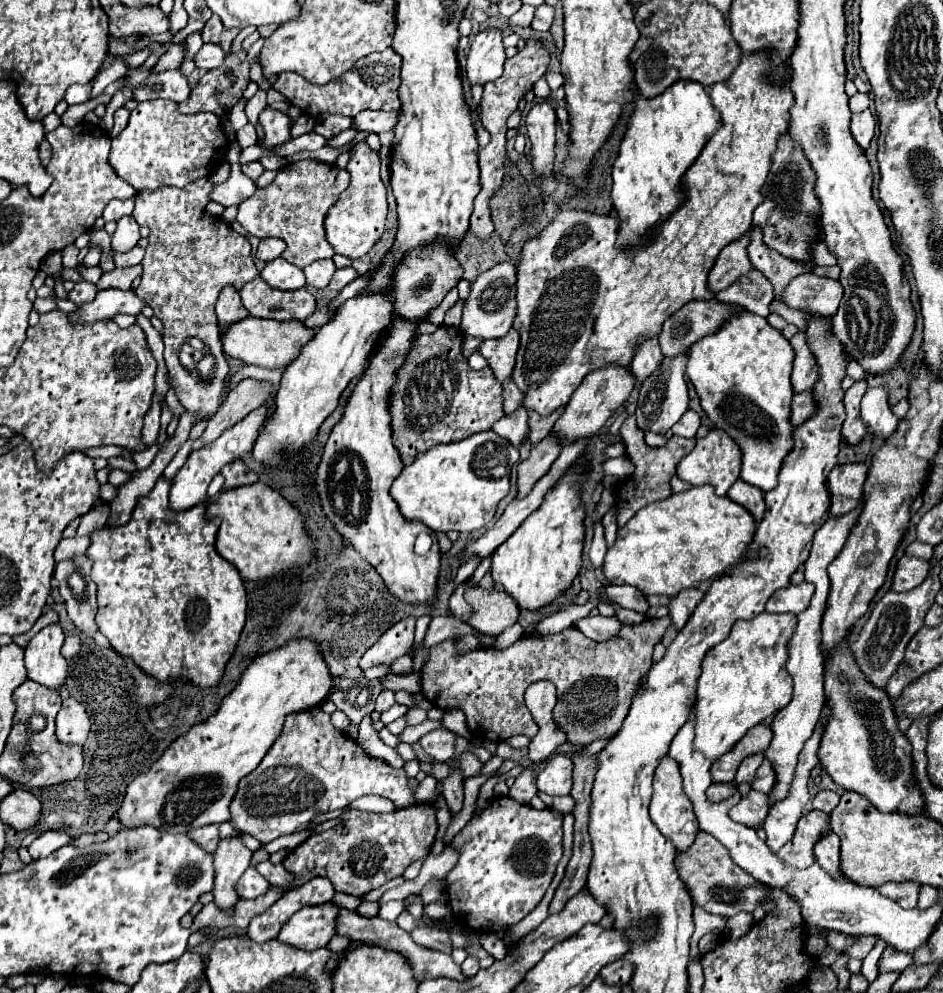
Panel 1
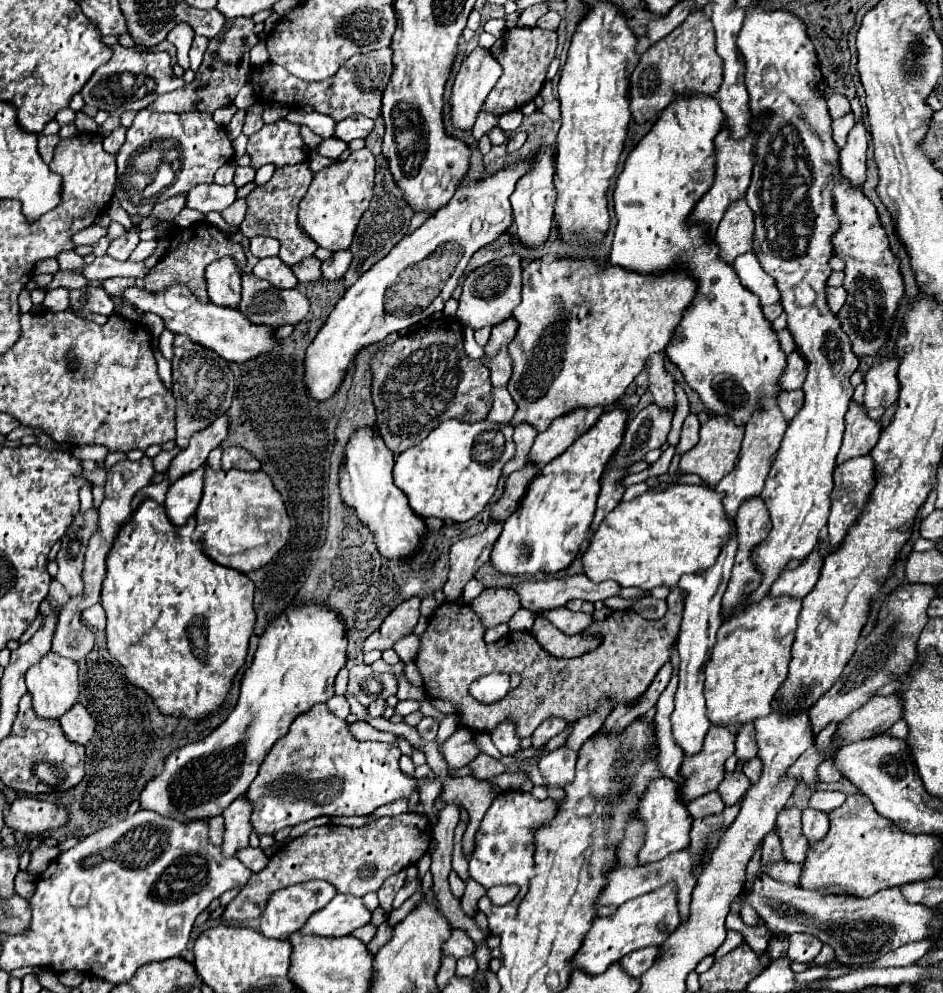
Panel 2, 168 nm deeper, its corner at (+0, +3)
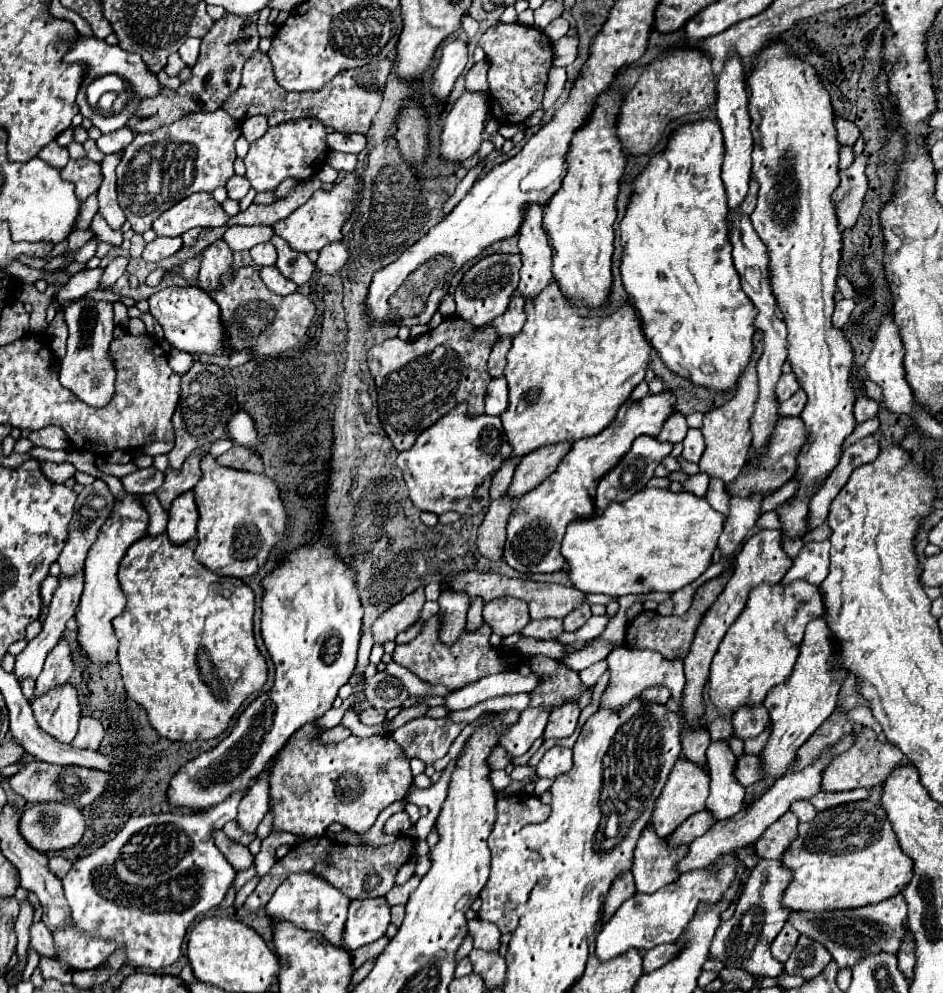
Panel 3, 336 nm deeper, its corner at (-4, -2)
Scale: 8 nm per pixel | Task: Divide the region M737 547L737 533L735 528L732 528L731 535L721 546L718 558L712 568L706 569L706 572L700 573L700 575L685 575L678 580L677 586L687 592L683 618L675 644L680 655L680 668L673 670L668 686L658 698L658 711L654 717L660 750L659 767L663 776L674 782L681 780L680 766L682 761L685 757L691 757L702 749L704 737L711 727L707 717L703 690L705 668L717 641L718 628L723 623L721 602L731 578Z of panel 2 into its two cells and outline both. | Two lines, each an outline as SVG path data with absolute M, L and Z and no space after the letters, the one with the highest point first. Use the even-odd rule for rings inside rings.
M732 528L730 537L721 546L714 566L706 569L706 572L700 573L700 575L682 576L677 584L680 589L687 592L687 597L685 597L683 618L675 644L680 655L680 668L677 670L679 684L675 695L675 708L671 715L671 723L674 740L684 751L685 757L691 757L702 749L704 737L711 727L707 717L703 690L705 668L710 661L713 647L717 641L718 628L723 623L721 602L731 578L737 547L737 533L735 528Z
M673 670L668 686L658 698L654 723L657 734L657 743L660 750L659 767L663 776L674 782L681 780L680 766L684 761L684 751L676 744L672 732L671 715L675 708L675 695L678 689L679 677L677 670Z

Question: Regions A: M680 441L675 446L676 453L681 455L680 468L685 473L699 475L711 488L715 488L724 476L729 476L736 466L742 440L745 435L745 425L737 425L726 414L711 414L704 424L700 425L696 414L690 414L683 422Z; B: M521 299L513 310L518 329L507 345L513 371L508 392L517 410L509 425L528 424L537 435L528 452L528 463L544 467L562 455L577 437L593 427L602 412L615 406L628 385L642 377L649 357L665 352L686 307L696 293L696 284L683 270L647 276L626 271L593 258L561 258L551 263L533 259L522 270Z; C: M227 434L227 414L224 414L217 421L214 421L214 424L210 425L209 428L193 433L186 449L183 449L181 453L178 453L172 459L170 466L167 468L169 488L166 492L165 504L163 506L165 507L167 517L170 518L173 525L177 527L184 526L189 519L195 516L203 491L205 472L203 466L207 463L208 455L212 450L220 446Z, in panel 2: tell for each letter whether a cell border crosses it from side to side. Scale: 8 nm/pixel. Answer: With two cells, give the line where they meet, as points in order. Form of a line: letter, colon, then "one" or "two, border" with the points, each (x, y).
A: two, border (701, 425), (698, 430), (698, 441), (681, 455)
B: two, border (605, 409), (603, 407), (580, 407), (566, 415), (559, 416), (544, 431), (537, 433)
C: two, border (202, 467), (200, 466), (180, 476), (169, 484)

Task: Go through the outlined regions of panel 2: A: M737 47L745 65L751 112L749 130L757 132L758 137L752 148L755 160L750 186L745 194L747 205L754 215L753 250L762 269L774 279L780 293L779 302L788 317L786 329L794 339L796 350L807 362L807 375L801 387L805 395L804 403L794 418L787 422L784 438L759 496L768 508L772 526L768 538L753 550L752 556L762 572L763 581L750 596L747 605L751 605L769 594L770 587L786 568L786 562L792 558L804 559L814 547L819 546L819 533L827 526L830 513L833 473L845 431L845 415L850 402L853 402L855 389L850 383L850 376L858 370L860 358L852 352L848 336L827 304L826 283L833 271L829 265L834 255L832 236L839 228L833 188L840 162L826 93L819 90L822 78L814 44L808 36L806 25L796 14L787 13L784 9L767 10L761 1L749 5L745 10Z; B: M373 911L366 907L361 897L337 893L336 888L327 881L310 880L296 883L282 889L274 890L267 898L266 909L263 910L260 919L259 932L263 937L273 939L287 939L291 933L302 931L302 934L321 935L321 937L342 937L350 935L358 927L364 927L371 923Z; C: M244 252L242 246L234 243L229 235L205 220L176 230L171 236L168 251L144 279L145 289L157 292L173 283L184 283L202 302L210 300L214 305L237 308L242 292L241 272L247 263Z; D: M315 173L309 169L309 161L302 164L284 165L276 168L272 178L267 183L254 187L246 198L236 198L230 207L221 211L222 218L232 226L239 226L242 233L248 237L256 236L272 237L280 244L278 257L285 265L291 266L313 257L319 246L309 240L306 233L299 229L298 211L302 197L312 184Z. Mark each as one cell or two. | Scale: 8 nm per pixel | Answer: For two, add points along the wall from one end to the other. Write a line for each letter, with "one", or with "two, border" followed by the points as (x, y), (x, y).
A: one
B: two, border (337, 894), (314, 912), (298, 929)
C: two, border (241, 271), (230, 256), (212, 260), (203, 273), (206, 296), (209, 299)
D: two, border (245, 198), (247, 207), (240, 225)

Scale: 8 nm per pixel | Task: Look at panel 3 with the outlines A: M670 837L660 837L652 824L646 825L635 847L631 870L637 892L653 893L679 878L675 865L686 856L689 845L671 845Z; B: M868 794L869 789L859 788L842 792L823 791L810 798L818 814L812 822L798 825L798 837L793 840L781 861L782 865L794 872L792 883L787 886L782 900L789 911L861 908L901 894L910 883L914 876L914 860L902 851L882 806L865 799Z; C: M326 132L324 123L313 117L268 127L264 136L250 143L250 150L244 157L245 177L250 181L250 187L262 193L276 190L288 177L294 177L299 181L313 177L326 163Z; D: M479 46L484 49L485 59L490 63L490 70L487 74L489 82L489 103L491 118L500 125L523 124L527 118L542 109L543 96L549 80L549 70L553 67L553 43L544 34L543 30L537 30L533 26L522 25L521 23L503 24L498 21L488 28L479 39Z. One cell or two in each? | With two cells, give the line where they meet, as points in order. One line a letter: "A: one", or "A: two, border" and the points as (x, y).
A: one
B: two, border (864, 799), (852, 800), (818, 812)
C: one
D: one

